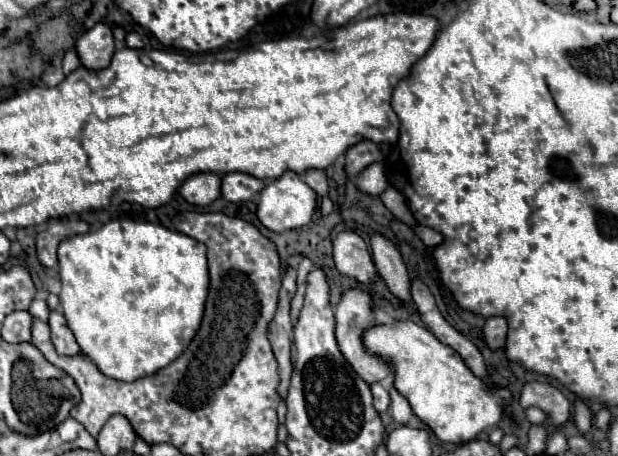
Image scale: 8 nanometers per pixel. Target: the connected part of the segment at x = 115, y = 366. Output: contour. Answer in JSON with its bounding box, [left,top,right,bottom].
[59,218,209,382]

